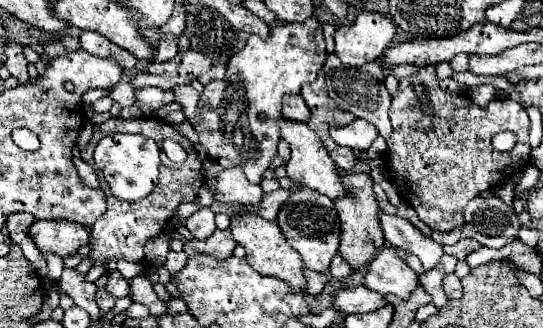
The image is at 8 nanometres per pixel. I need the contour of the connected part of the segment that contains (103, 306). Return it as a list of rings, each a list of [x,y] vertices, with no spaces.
[[[98,288],[98,292],[96,292],[96,302],[98,302],[100,310],[104,310],[104,312],[112,310],[114,304],[116,304],[116,300],[118,300],[118,298],[114,298],[112,294],[108,294],[106,288]]]

